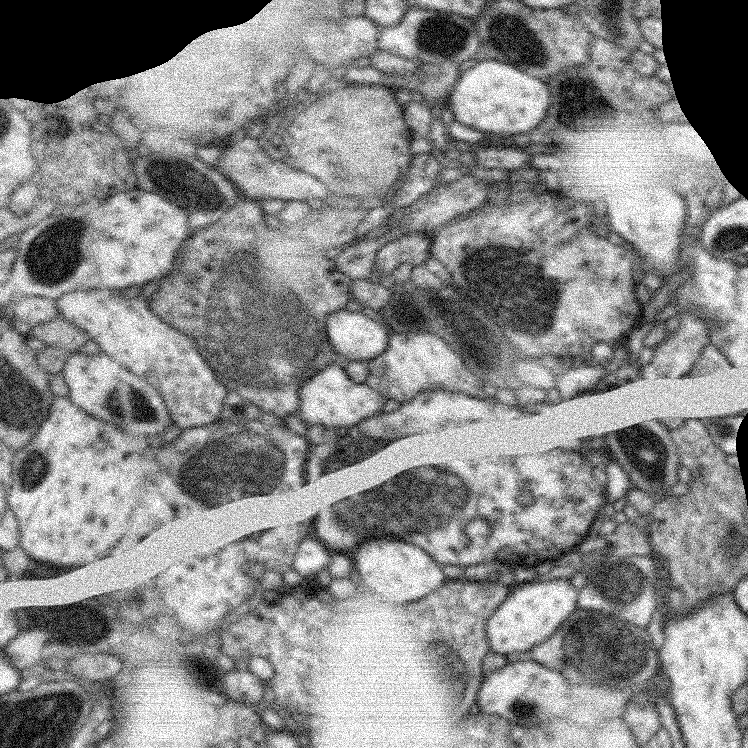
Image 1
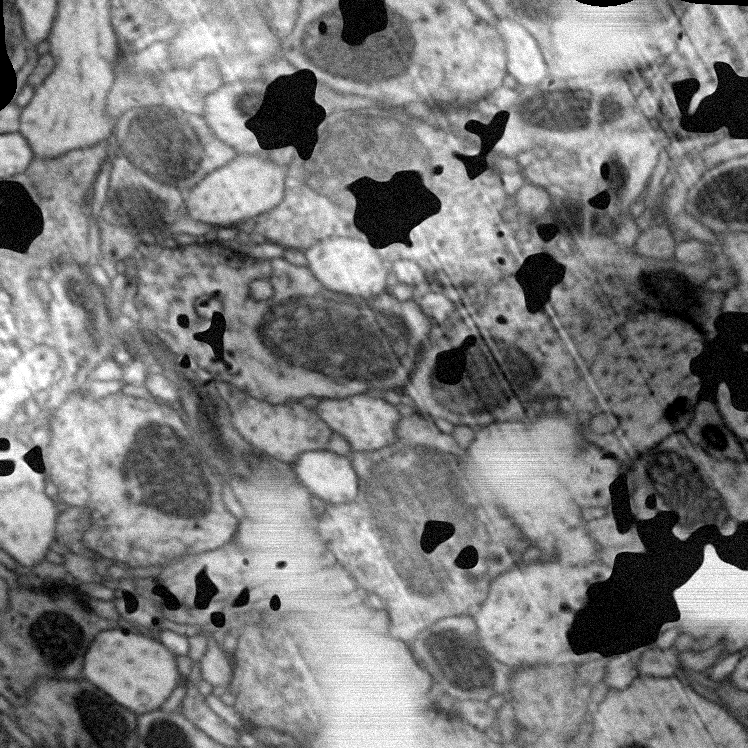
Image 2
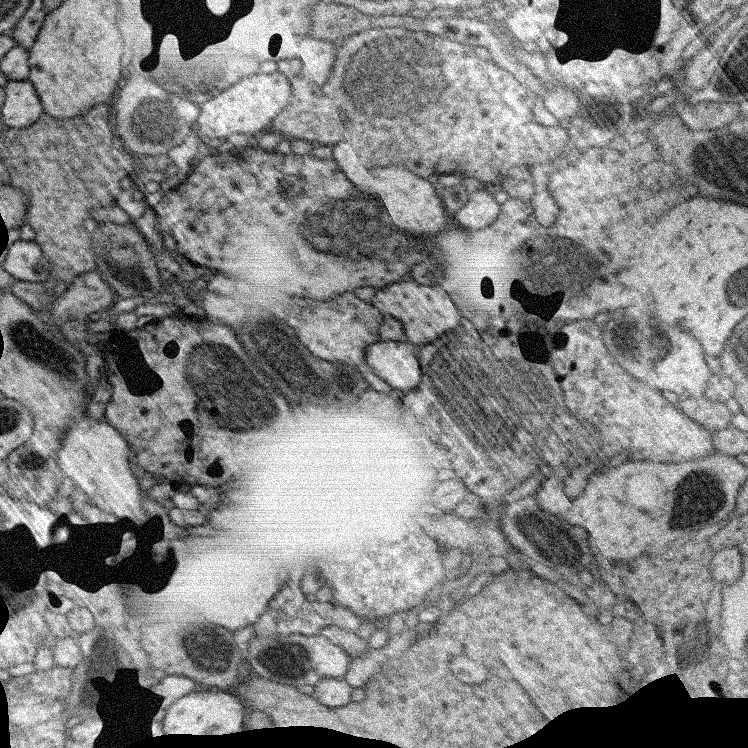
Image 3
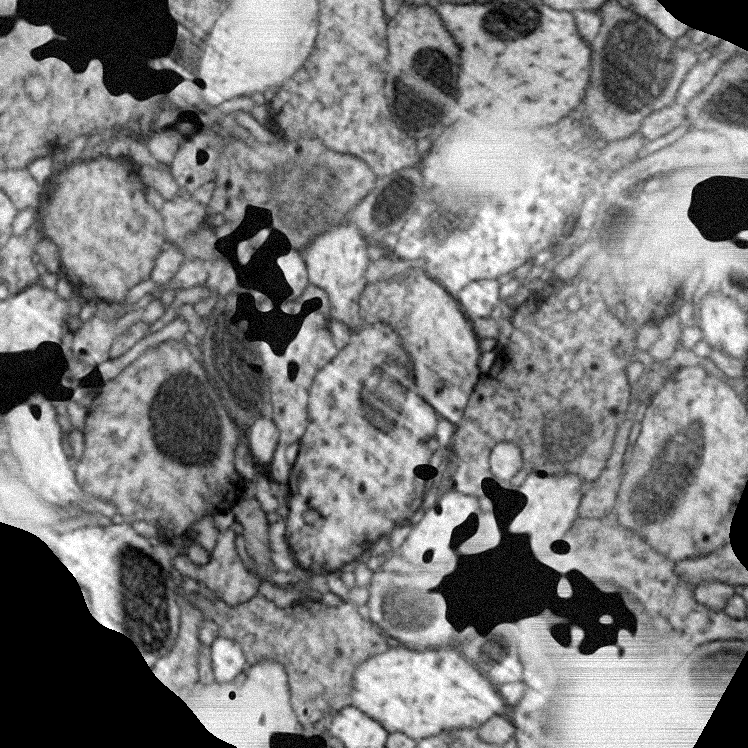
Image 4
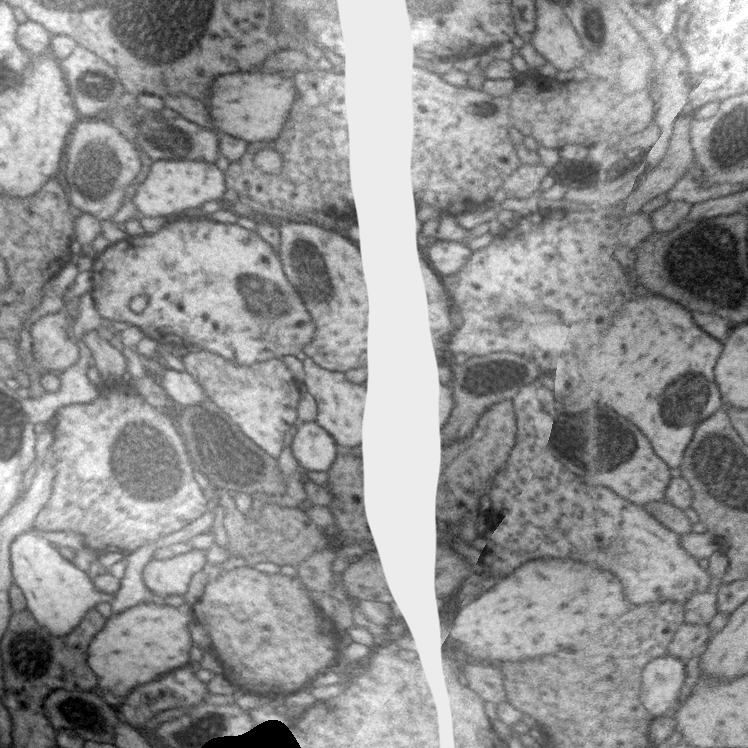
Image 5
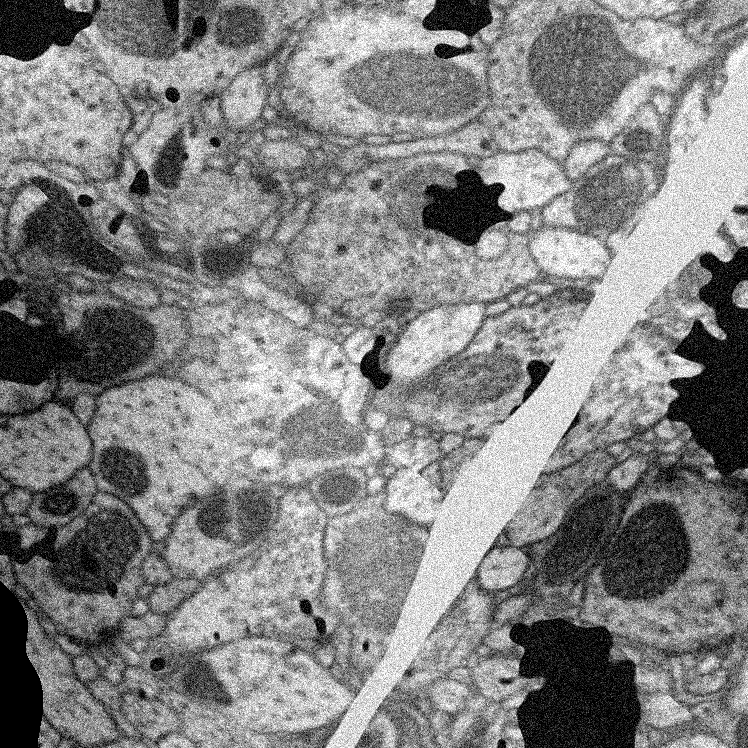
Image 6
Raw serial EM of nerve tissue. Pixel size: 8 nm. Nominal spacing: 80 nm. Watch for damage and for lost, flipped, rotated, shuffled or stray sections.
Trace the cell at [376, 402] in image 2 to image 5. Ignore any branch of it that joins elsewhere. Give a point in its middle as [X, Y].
[346, 411]

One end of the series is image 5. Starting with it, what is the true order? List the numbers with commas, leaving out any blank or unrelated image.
5, 4, 6, 3, 1, 2

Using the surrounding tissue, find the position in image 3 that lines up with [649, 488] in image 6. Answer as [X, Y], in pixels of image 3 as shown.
[210, 330]

